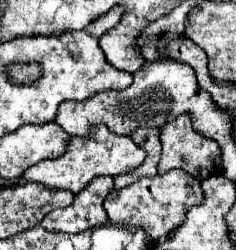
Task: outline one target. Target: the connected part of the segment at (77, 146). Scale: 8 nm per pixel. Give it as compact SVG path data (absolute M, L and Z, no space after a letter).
M98 125L92 135L88 139L84 137L72 137L68 143L68 151L66 155L58 157L58 159L46 159L36 163L34 167L30 167L24 175L22 181L36 181L42 183L50 189L66 189L72 193L82 191L84 187L88 187L88 183L100 175L124 175L134 171L136 167L140 167L140 163L146 159L146 153L142 151L142 147L138 147L130 137L120 137L112 131L108 131L106 125Z

